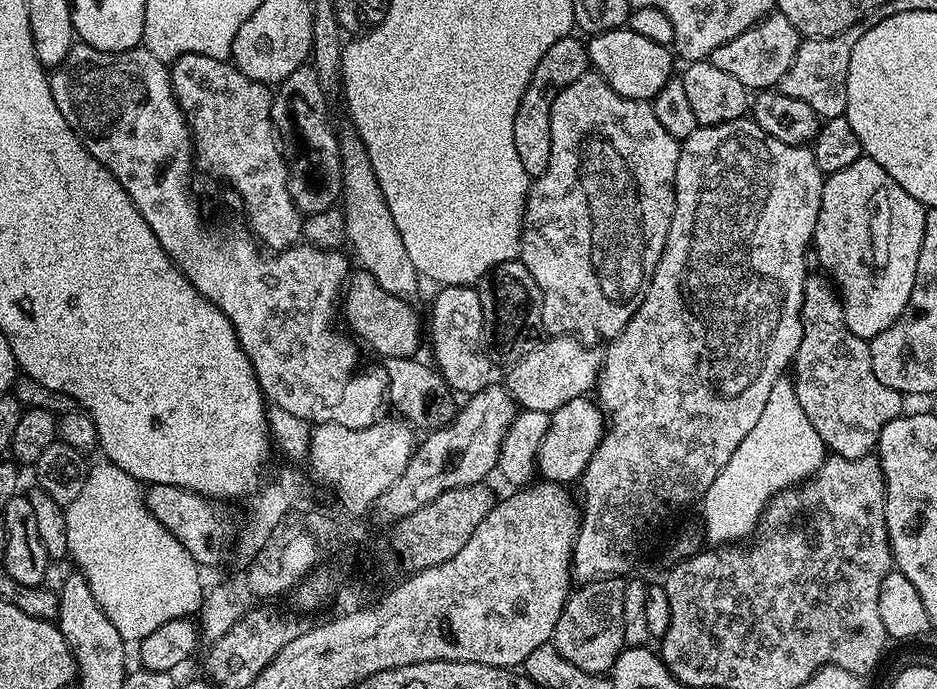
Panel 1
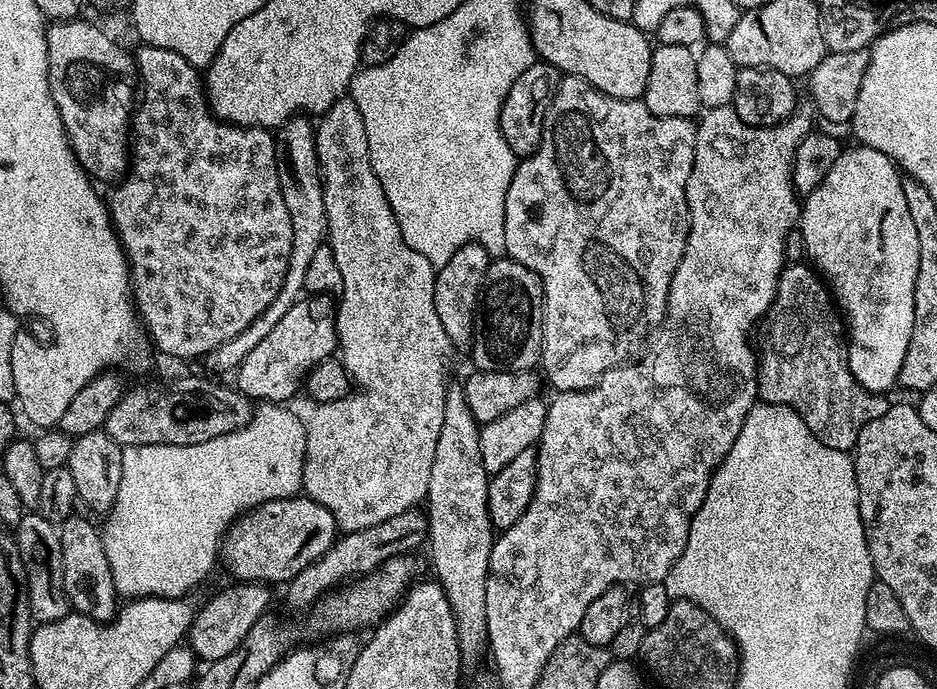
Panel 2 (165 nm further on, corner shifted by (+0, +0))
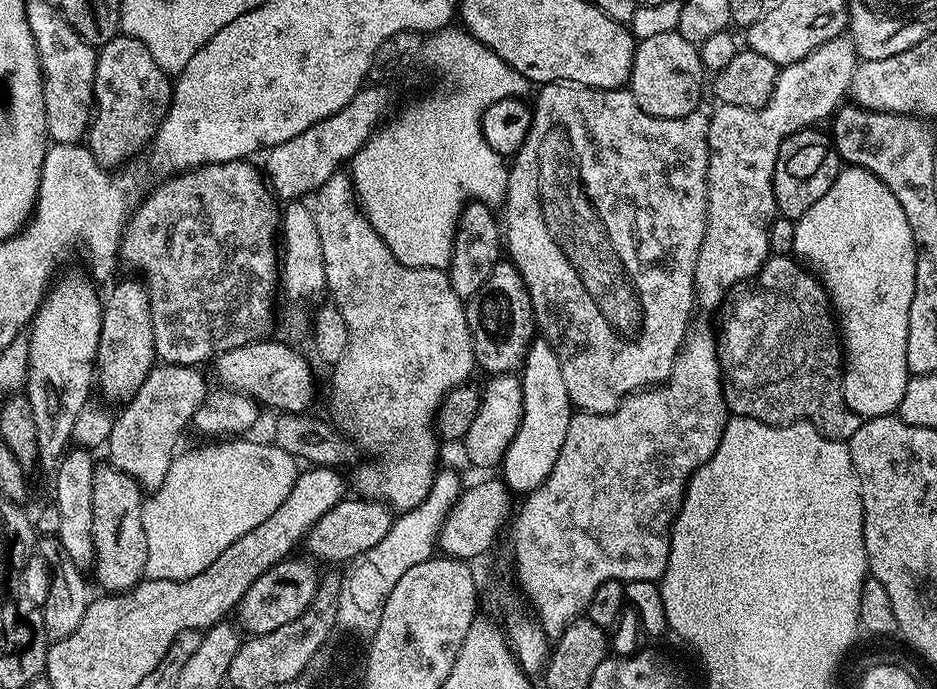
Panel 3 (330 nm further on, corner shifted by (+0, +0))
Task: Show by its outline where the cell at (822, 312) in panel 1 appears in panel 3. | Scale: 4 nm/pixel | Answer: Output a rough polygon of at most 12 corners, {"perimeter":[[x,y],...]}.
{"perimeter":[[769,255],[718,309],[724,405],[847,442],[824,285]]}

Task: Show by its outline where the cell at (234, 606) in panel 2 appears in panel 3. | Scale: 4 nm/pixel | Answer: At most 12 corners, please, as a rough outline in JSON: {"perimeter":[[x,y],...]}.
{"perimeter":[[289,558],[266,570],[238,605],[238,624],[261,636],[310,606],[322,572]]}

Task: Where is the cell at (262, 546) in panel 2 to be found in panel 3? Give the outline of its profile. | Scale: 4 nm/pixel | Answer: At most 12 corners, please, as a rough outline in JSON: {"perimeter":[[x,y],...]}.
{"perimeter":[[340,500],[308,531],[309,557],[352,562],[386,538],[393,509]]}

